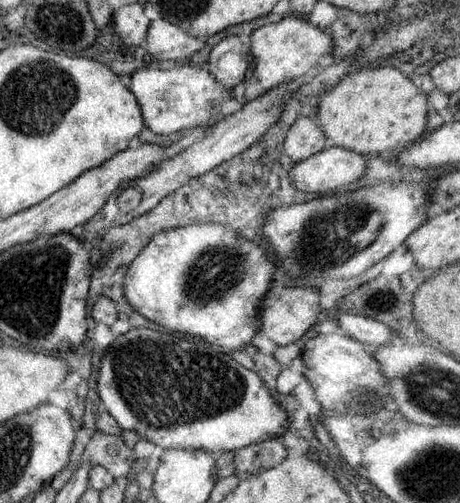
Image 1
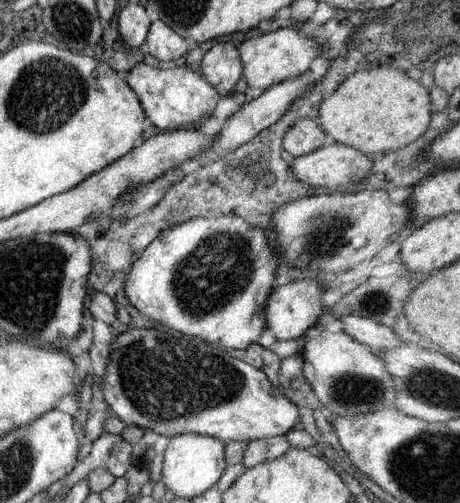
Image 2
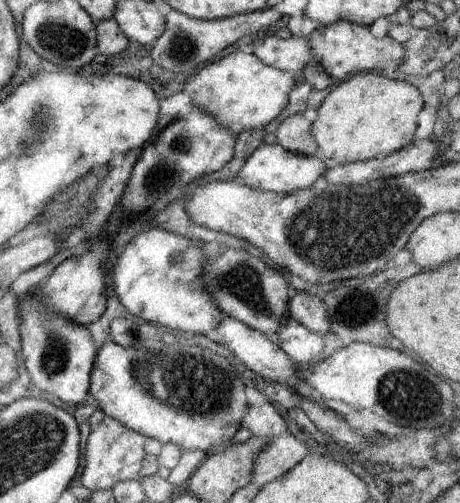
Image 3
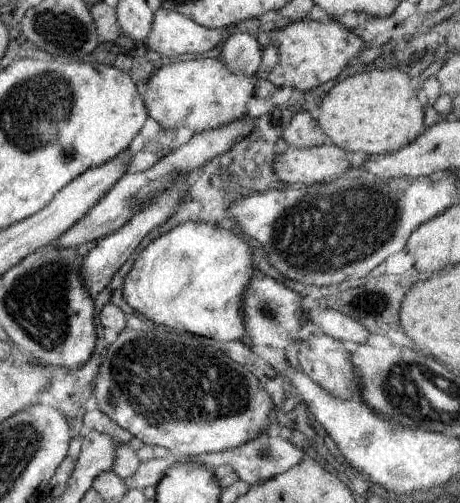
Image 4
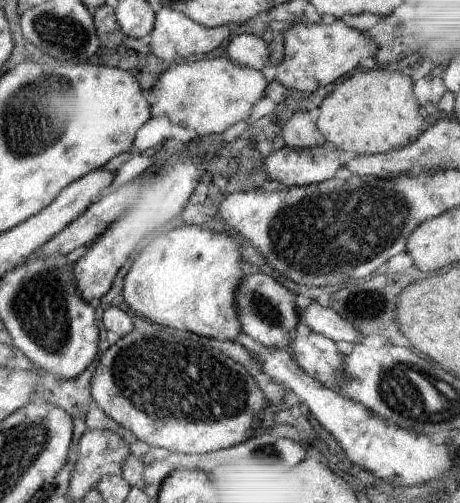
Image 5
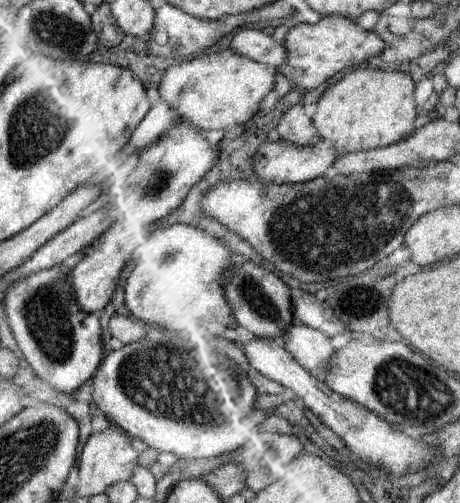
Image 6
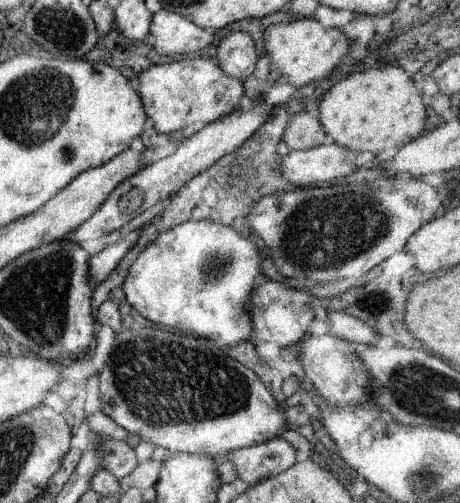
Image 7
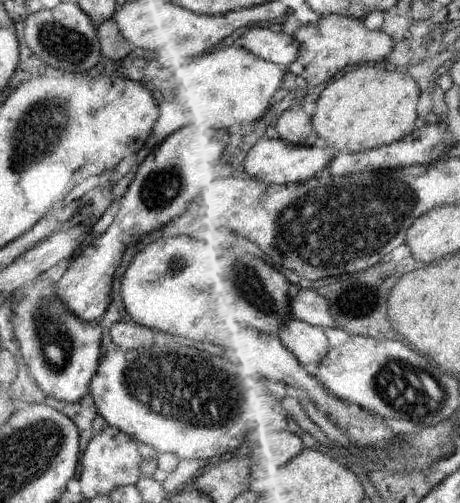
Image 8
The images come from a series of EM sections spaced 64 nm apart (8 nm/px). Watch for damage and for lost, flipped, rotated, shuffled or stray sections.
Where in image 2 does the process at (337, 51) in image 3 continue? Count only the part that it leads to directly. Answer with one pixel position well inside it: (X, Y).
(269, 59)

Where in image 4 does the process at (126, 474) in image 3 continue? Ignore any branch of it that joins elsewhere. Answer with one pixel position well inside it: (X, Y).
(98, 455)

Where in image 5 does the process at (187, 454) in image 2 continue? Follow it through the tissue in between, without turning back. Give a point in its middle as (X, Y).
(188, 501)

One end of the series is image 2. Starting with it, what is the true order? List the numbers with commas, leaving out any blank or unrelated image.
2, 1, 7, 4, 5, 6, 8, 3

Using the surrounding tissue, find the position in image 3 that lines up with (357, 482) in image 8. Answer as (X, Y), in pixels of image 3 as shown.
(359, 488)

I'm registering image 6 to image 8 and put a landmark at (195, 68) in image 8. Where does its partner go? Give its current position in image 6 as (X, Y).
(196, 70)

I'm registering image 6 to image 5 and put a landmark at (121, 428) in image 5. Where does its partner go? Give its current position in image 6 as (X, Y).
(124, 432)

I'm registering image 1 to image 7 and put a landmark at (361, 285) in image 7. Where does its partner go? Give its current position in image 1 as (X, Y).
(363, 285)

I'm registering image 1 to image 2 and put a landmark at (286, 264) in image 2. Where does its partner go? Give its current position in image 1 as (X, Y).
(288, 270)

